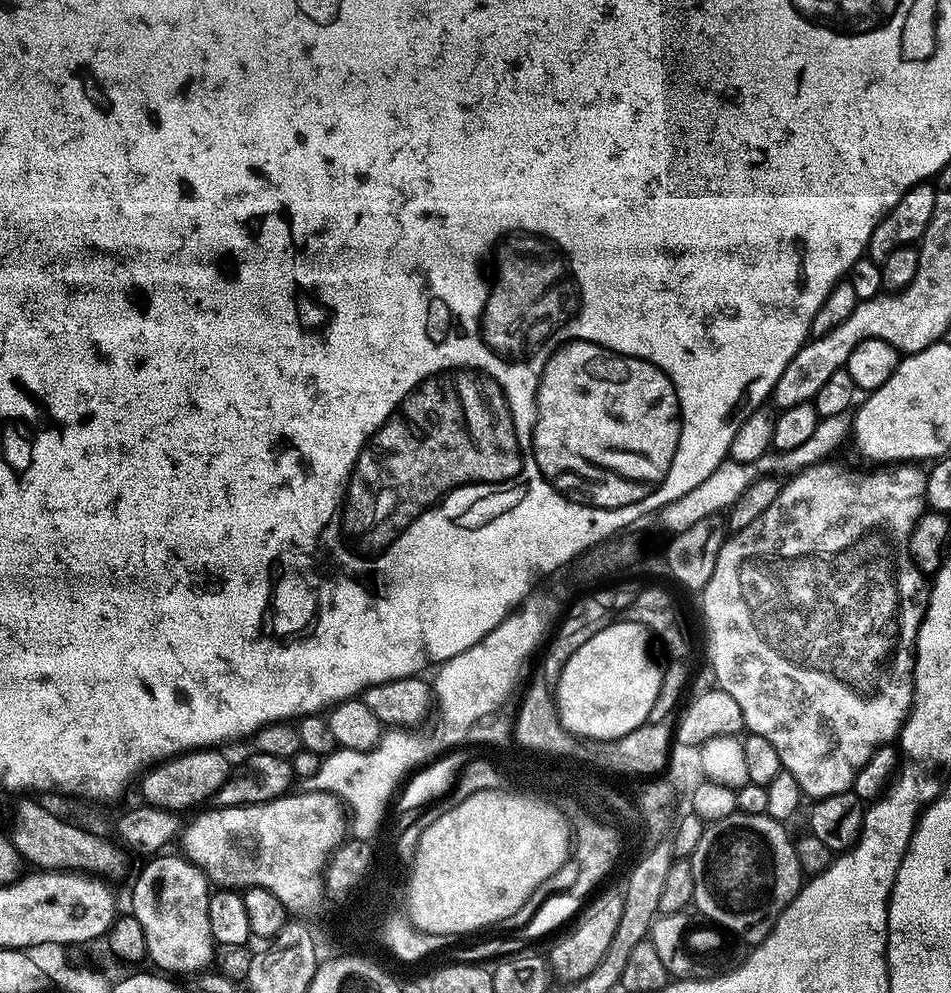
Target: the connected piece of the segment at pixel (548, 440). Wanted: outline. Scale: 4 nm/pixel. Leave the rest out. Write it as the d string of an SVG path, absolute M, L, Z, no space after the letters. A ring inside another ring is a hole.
M569 340L568 343L556 350L546 362L544 372L540 375L540 385L536 395L536 425L532 435L532 449L536 452L536 461L540 467L540 472L546 477L555 477L555 472L565 472L570 474L573 470L572 456L582 454L588 458L594 458L592 470L596 470L598 478L602 478L602 464L600 464L600 450L610 450L612 444L626 444L626 438L618 436L650 436L650 438L660 438L660 458L650 460L652 466L644 466L644 472L652 470L652 476L646 478L662 478L662 472L670 470L670 462L674 458L674 450L678 450L678 438L680 437L680 420L674 420L674 416L680 416L680 412L674 412L674 402L680 402L676 388L670 382L670 378L661 368L654 366L645 360L639 360L637 356L623 356L621 352L612 352L602 344L595 344L592 340ZM668 398L672 402L672 408L666 408L666 412L658 412L658 400ZM624 402L630 404L630 416L622 418L620 414L614 420L614 404L618 406L616 410L622 410ZM654 412L654 422L644 422L648 416Z

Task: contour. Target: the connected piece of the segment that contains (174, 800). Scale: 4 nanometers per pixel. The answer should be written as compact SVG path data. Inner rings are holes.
M216 746L197 748L152 765L138 780L140 796L144 799L141 801L149 808L161 808L177 814L184 814L187 808L199 809L207 805L215 797L216 792L222 790L222 786L234 771L234 764L231 764L220 751L221 749Z

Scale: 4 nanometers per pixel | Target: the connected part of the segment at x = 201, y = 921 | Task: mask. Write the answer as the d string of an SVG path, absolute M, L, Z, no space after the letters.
M157 854L136 876L132 884L130 915L138 918L146 934L148 960L156 963L161 973L192 972L199 974L214 960L214 941L210 934L208 898L210 881L204 869L192 863L187 856Z

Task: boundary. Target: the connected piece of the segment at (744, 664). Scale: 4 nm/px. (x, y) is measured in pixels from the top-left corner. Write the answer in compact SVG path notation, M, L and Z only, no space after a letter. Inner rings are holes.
M821 462L810 466L806 470L802 470L797 476L791 477L781 487L778 498L774 498L774 503L762 515L754 518L754 522L750 522L750 526L746 526L740 532L729 535L725 539L722 550L718 554L718 562L714 566L714 574L710 574L710 582L706 582L702 593L702 599L704 599L704 624L708 627L708 660L706 660L706 664L707 667L712 668L713 674L716 676L715 687L721 688L723 692L730 694L730 698L734 698L734 702L738 702L738 707L742 709L744 728L751 735L769 739L770 744L778 749L781 769L790 771L797 778L803 795L808 798L810 796L812 796L811 798L819 798L849 791L854 782L854 778L858 774L858 770L872 757L876 747L881 744L892 744L899 737L900 727L904 724L908 712L912 709L912 679L914 678L914 666L916 665L916 635L926 614L928 594L930 591L929 581L926 579L925 573L920 571L920 567L913 562L912 555L910 554L910 546L908 545L910 542L910 534L914 530L918 518L926 508L924 503L926 475L923 471L919 472L916 468L919 467L905 462L899 466L889 467L887 470L874 470L876 472L870 476L847 476L846 473L839 472L832 465L832 462Z

